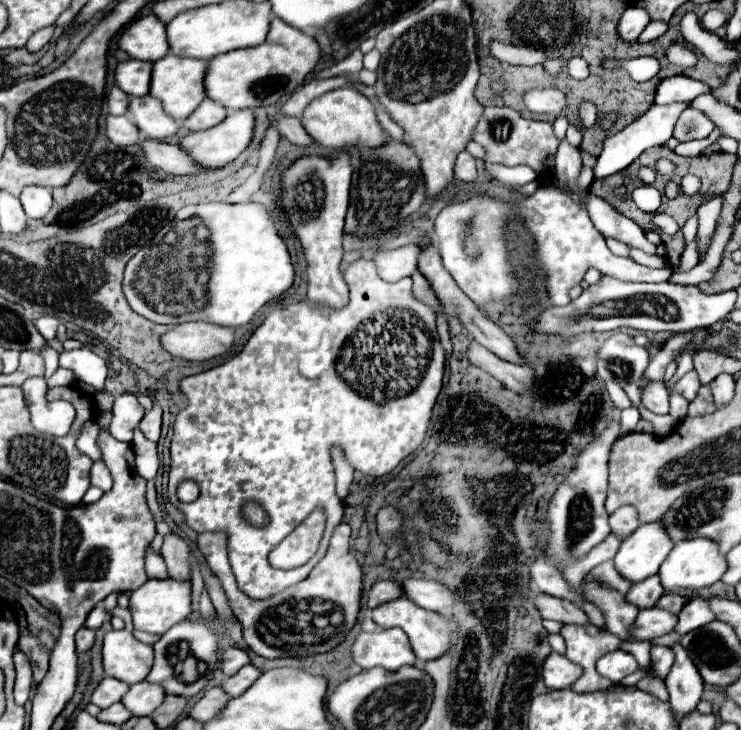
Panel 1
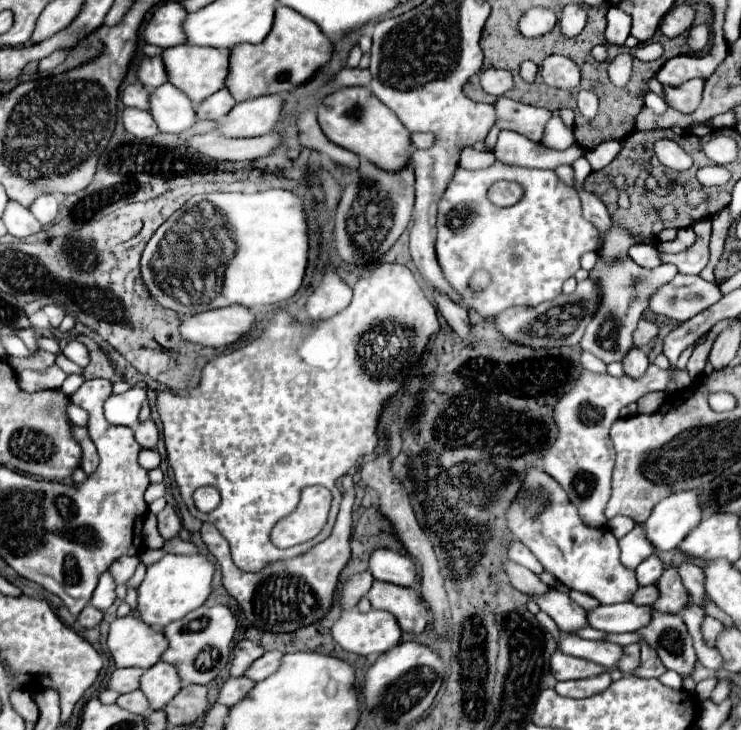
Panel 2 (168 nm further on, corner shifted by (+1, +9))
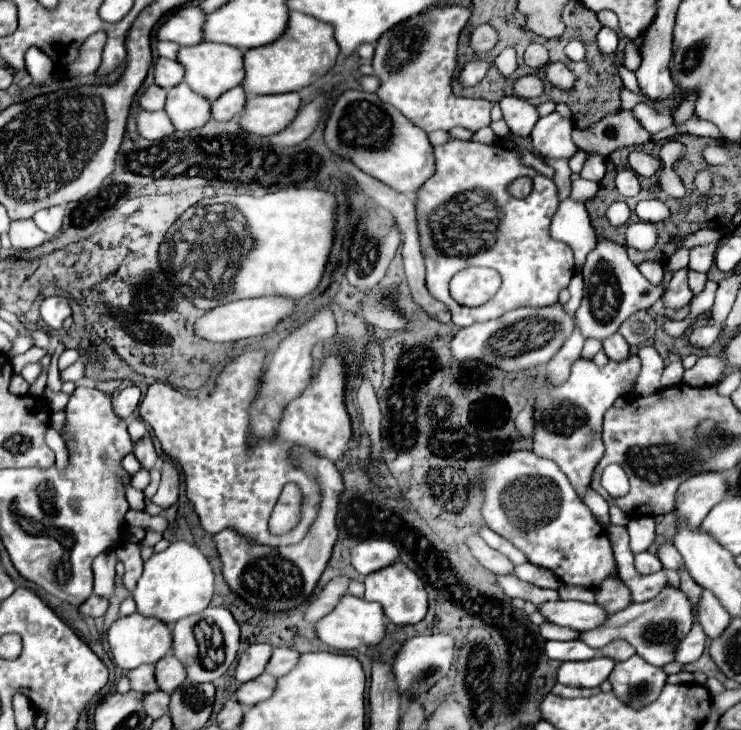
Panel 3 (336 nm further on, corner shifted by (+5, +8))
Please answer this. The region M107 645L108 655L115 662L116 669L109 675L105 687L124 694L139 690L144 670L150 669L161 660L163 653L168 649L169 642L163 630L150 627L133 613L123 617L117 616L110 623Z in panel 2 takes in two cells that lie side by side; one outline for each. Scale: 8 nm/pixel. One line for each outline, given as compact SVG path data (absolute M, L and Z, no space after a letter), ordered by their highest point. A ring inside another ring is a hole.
M135 613L117 616L109 625L107 649L116 668L150 669L161 660L169 642L163 630L156 630Z
M138 667L116 668L109 675L105 687L118 691L120 694L131 693L134 690L139 690L143 674L144 670Z

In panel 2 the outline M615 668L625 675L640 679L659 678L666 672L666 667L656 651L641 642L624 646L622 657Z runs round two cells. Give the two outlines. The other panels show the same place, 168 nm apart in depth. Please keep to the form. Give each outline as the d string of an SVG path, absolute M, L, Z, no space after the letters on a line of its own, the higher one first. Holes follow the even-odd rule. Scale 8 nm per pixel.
M641 642L624 646L622 657L620 657L620 660L616 663L615 668L622 671L625 675L634 671L634 669L638 667L639 659L641 657L641 646Z
M641 646L641 657L639 659L638 667L634 671L629 672L629 676L640 679L659 678L666 672L666 667L658 654L651 647Z

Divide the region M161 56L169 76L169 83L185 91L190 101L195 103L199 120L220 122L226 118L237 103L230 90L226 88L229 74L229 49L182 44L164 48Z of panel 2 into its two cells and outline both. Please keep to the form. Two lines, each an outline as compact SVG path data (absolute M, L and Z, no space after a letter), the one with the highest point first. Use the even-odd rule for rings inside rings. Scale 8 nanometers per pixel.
M182 44L164 48L161 56L169 76L169 83L173 83L178 89L185 91L195 106L200 105L207 97L226 88L229 74L229 49Z
M227 88L221 89L212 96L202 101L197 108L197 118L199 120L214 120L220 122L232 111L237 101Z

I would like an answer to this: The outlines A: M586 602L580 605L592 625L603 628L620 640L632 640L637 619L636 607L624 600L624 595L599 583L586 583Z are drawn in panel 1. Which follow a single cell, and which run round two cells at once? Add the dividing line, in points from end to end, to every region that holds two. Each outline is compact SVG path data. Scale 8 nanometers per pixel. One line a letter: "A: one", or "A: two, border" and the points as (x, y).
A: two, border (586, 601), (592, 601), (602, 611), (605, 618), (605, 628)

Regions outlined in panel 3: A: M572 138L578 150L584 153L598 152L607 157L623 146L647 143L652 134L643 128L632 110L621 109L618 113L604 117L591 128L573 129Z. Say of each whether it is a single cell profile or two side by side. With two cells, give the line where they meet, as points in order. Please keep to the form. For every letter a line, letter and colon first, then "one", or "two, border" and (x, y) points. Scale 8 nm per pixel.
A: one

